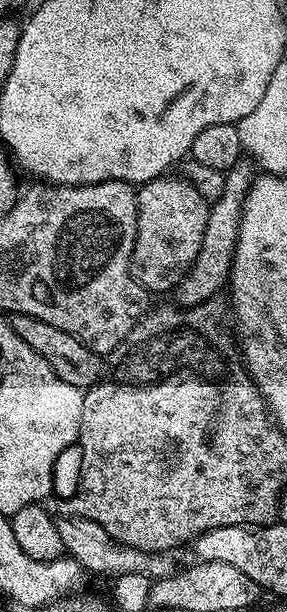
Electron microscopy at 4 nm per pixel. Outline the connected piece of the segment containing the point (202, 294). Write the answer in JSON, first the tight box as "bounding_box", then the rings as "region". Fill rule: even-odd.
{"bounding_box":[173,162,253,308],"region":[[[245,162],[235,163],[234,166],[230,170],[225,173],[225,190],[221,194],[221,198],[217,198],[216,200],[210,201],[208,210],[207,210],[207,225],[205,226],[205,238],[201,238],[201,250],[197,250],[197,258],[193,263],[191,263],[191,269],[185,273],[183,276],[182,282],[174,288],[173,297],[175,296],[174,303],[181,308],[192,308],[193,306],[197,306],[198,304],[204,304],[206,300],[214,300],[220,294],[219,291],[224,291],[225,285],[228,283],[229,277],[231,275],[231,263],[233,262],[233,258],[235,257],[235,247],[237,246],[237,234],[239,233],[239,222],[241,220],[241,210],[243,209],[243,199],[245,198],[245,194],[249,190],[249,186],[251,185],[253,179],[253,171],[251,172],[251,168],[249,165],[245,164]]]}

